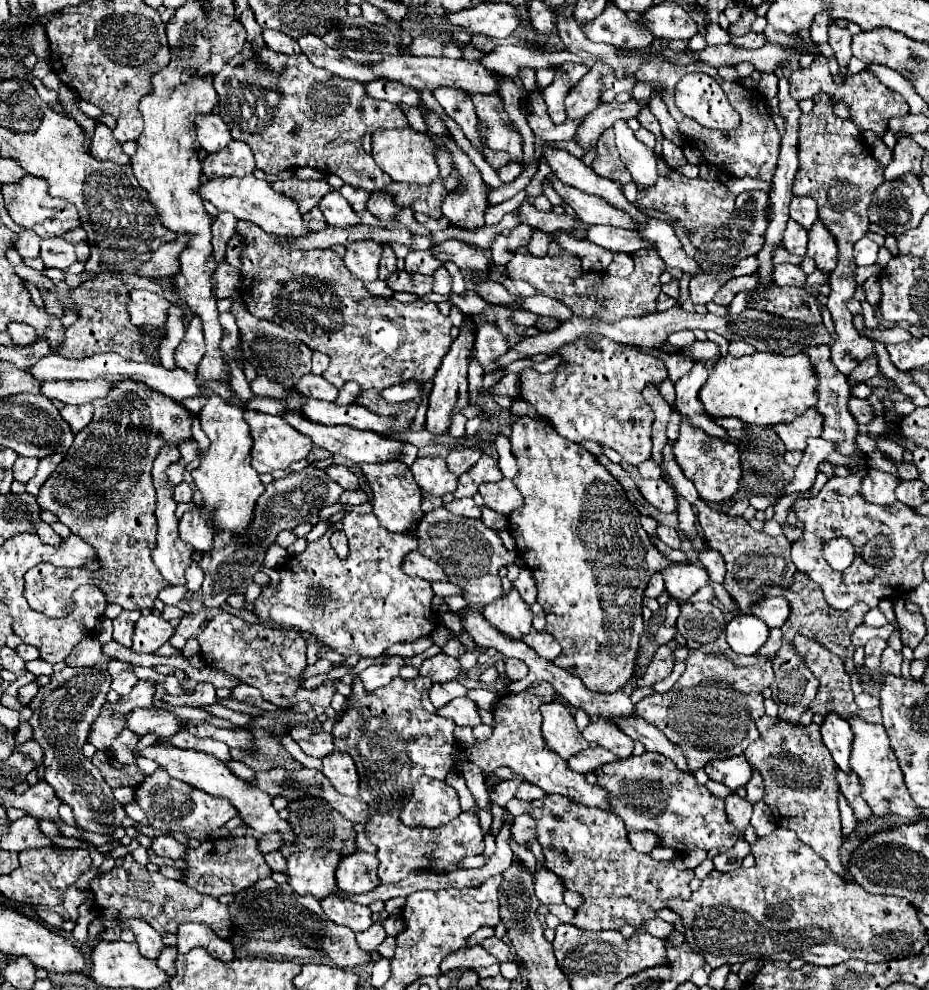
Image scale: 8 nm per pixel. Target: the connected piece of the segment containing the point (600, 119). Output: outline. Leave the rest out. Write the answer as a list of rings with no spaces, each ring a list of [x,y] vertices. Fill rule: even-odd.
[[[630,99],[628,103],[602,103],[596,111],[588,113],[584,117],[584,121],[580,123],[580,127],[576,129],[576,135],[574,135],[574,141],[584,149],[584,151],[590,151],[596,147],[596,141],[600,139],[602,131],[612,127],[612,123],[616,119],[630,119],[630,117],[636,117],[638,115],[638,109],[646,105],[644,101],[634,101]]]

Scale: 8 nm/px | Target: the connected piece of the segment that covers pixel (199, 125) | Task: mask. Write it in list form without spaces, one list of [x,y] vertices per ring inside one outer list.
[[[214,113],[196,115],[196,135],[202,149],[206,149],[208,153],[224,149],[232,139],[228,125],[222,121],[220,115]]]

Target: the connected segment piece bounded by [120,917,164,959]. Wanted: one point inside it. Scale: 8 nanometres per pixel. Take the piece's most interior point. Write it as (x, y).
(149, 939)

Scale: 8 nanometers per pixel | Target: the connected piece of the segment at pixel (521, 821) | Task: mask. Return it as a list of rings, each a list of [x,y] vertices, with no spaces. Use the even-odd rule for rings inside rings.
[[[520,815],[520,817],[514,819],[514,823],[512,823],[512,839],[520,847],[528,849],[528,841],[536,839],[536,823],[532,821],[532,817]]]

